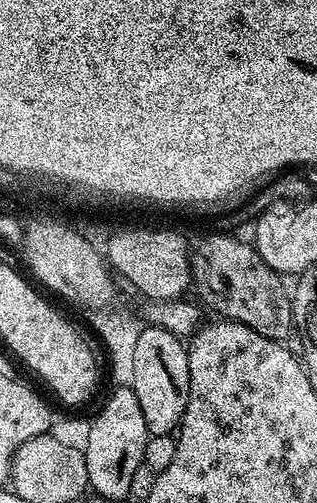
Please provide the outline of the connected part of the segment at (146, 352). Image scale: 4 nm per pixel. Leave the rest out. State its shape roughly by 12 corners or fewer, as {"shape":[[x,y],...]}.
{"shape":[[146,325],[134,392],[150,435],[179,430],[188,347]]}

